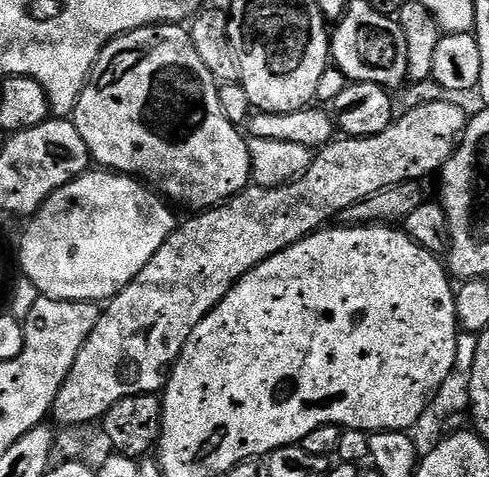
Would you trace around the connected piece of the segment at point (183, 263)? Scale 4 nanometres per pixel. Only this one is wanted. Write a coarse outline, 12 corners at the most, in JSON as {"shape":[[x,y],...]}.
{"shape":[[453,101],[336,138],[281,187],[176,226],[102,308],[53,419],[167,385],[193,329],[269,257],[426,180]]}

